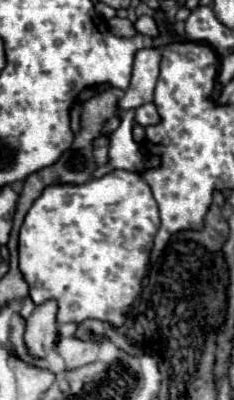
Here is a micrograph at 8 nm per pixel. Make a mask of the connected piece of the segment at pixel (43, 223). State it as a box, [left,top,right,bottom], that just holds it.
[19,171,159,327]

